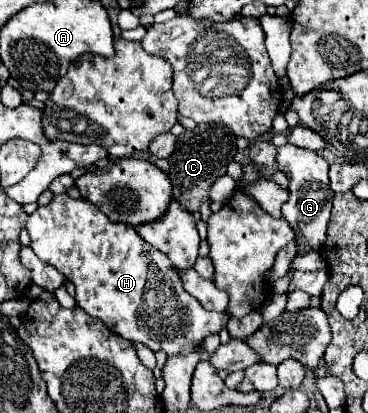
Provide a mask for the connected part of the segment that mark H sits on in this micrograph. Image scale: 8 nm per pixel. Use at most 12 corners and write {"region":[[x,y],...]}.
{"region":[[56,195],[34,253],[76,305],[128,341],[190,353],[206,311],[130,225]]}

